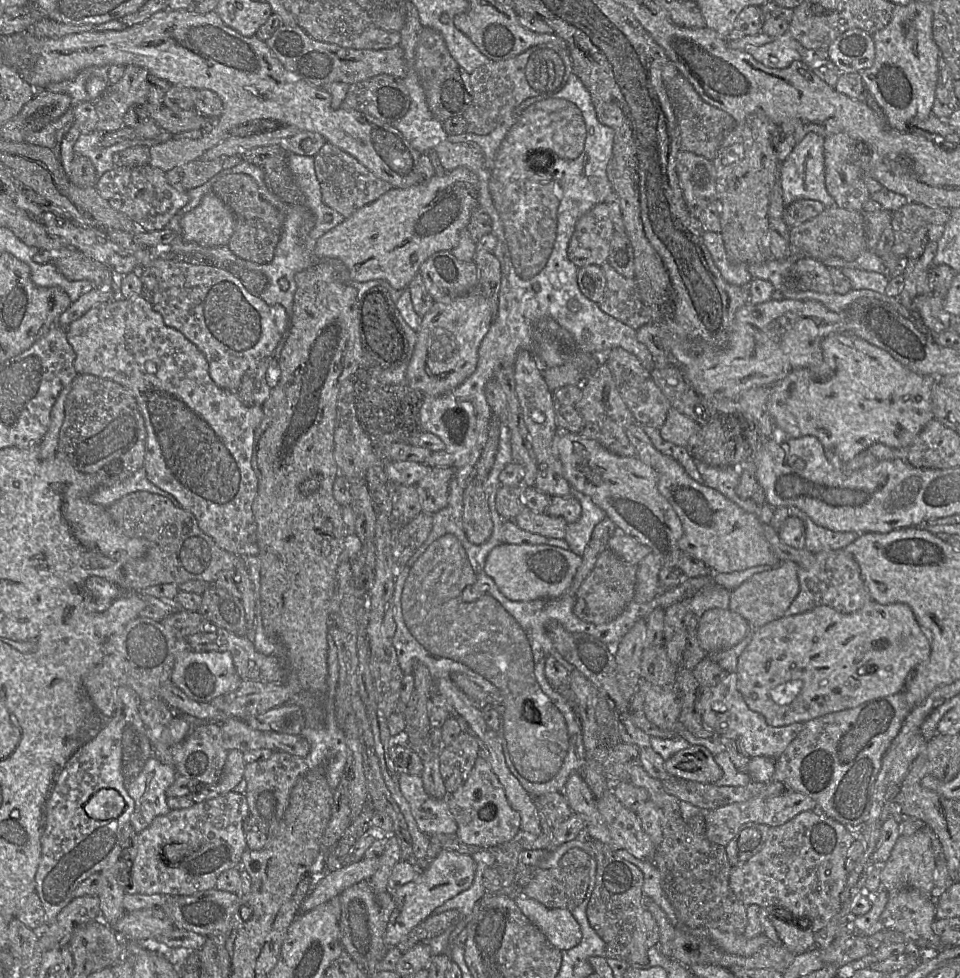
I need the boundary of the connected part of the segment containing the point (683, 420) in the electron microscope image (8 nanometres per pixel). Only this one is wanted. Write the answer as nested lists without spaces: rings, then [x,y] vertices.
[[[671,407],[659,431],[664,440],[679,446],[687,447],[690,439],[697,435],[700,429],[701,425]]]

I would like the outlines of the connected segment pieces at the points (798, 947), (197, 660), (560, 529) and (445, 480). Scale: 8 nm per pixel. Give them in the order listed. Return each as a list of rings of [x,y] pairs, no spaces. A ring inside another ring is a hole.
[[[776,917],[770,919],[778,938],[781,940],[781,944],[793,954],[802,954],[816,948],[814,933],[811,931],[810,923],[808,923],[808,926],[800,925],[797,922],[788,925]]]
[[[190,652],[176,661],[171,682],[189,698],[210,703],[219,696],[235,691],[243,680],[238,675],[229,652]]]
[[[527,506],[513,520],[521,529],[547,538],[564,539],[568,523],[563,517],[535,513]]]
[[[435,467],[417,484],[422,512],[434,515],[447,504],[452,467]]]

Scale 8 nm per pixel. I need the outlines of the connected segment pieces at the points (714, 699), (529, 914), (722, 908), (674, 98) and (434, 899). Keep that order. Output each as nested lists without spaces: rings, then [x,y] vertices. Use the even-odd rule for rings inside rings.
[[[737,671],[730,672],[719,684],[701,691],[700,712],[705,726],[717,734],[739,742],[748,757],[764,756],[777,760],[803,729],[804,723],[782,727],[770,726],[765,718],[752,711],[737,687]]]
[[[525,895],[514,899],[521,913],[533,923],[557,949],[568,950],[579,944],[581,927],[572,911],[562,908],[548,908]]]
[[[641,765],[630,768],[628,780],[635,786],[644,788],[649,799],[663,812],[664,829],[662,841],[654,856],[653,862],[661,877],[663,893],[674,910],[673,918],[668,918],[680,928],[717,929],[722,932],[743,935],[747,926],[747,906],[733,893],[729,886],[729,877],[732,869],[725,847],[712,843],[705,835],[696,834],[683,818],[679,802],[675,796],[668,794],[662,787],[662,782],[651,777]]]
[[[680,73],[666,82],[665,86],[680,129],[681,151],[713,161],[723,139],[736,126],[735,120],[727,112],[706,103]]]
[[[442,849],[435,860],[421,871],[415,880],[393,890],[395,907],[384,936],[386,947],[398,946],[417,925],[431,916],[436,908],[467,890],[473,883],[476,867],[476,862],[471,855]]]

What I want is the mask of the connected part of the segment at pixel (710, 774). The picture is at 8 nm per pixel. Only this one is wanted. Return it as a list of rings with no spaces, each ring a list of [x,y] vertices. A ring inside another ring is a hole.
[[[690,745],[664,761],[665,770],[672,776],[704,784],[714,784],[723,771],[711,752],[700,745]]]

